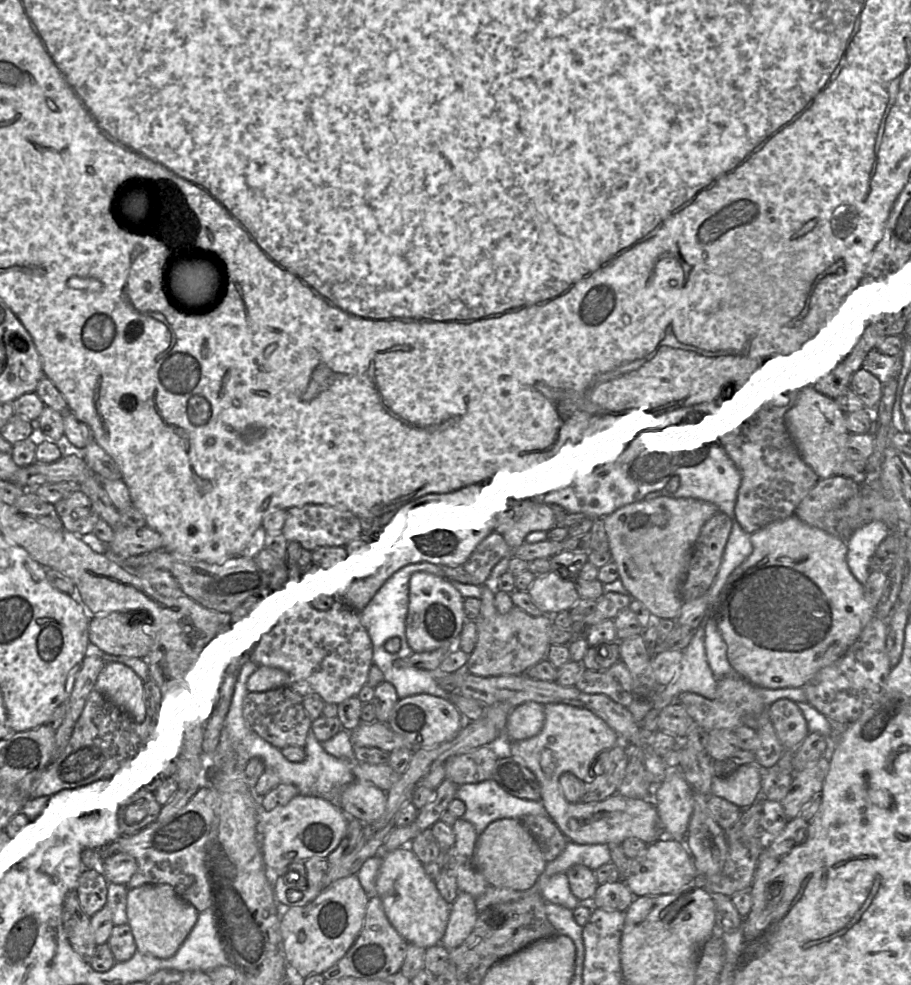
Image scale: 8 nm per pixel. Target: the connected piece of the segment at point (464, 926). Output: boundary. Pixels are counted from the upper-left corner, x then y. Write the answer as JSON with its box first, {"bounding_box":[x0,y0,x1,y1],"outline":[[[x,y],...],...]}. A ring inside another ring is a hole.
{"bounding_box":[441,892,478,949],"outline":[[[459,892],[451,905],[451,912],[441,944],[448,949],[461,945],[472,932],[478,916],[476,900],[466,892]]]}

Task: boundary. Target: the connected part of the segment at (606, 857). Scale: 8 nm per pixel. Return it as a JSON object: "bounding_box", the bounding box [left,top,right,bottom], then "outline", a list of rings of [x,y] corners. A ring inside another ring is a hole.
{"bounding_box":[539,841,611,878],"outline":[[[568,841],[563,852],[548,862],[539,878],[549,878],[557,873],[566,873],[574,865],[582,864],[594,872],[602,865],[611,862],[608,844],[578,844]]]}

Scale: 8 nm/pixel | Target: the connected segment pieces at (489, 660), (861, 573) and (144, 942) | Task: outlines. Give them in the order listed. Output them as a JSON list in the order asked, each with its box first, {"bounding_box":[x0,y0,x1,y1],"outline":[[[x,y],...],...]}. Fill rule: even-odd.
[{"bounding_box":[465,580,552,677],"outline":[[[488,580],[481,585],[480,600],[480,613],[475,620],[477,642],[465,665],[471,674],[481,677],[524,674],[546,658],[552,623],[549,614],[532,616],[514,604],[509,612],[499,613],[494,605],[494,585]]]},{"bounding_box":[846,520,890,584],"outline":[[[880,520],[871,521],[858,528],[847,540],[846,560],[855,578],[864,584],[871,572],[870,557],[879,544],[890,534],[889,527]]]},{"bounding_box":[127,884,198,959],"outline":[[[145,884],[128,890],[127,924],[141,953],[161,959],[172,957],[192,931],[198,916],[197,909],[168,884]]]}]

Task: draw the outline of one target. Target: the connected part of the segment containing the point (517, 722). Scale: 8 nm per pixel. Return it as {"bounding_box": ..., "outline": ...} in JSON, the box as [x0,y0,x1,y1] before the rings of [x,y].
{"bounding_box":[506,701,545,741],"outline":[[[530,701],[514,707],[506,722],[506,737],[520,741],[536,736],[545,723],[544,706]]]}

